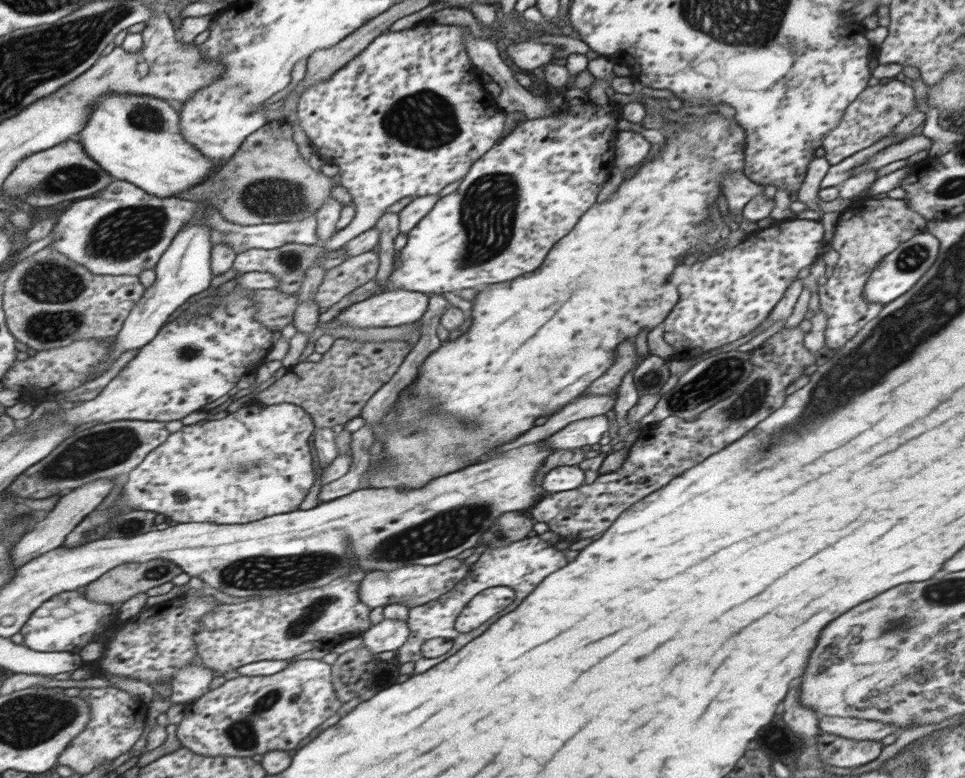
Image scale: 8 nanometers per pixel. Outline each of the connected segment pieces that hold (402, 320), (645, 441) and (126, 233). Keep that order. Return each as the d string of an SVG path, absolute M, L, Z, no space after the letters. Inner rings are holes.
M392 289L352 303L333 320L354 328L400 326L420 320L428 307L428 300L429 296L424 293Z
M784 327L774 335L770 336L760 347L754 348L751 352L754 369L749 377L736 387L736 392L728 396L724 401L710 406L700 413L694 421L684 421L682 418L670 416L659 421L654 426L649 426L642 431L639 437L632 444L630 453L619 469L613 472L598 475L592 484L582 484L578 488L555 492L552 496L547 495L536 505L532 505L530 514L537 523L546 523L549 530L560 534L561 540L582 540L582 538L597 538L617 520L617 518L632 506L635 502L668 484L680 473L700 464L706 458L720 453L728 444L740 439L744 434L754 429L762 420L770 417L785 402L787 387L805 374L804 370L816 362L817 354L804 346L804 330L800 327L793 329Z
M115 179L96 197L73 201L57 218L52 249L85 266L97 275L140 276L144 269L158 266L176 234L187 227L202 203L179 197L160 198L126 180Z

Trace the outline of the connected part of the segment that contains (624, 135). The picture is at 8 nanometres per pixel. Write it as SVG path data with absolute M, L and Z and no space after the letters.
M618 131L615 139L615 166L621 170L638 164L651 148L650 142L640 133Z

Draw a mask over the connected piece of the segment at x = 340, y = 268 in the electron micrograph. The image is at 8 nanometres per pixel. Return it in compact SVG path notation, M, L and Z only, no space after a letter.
M364 252L326 270L322 283L314 293L314 302L322 308L334 306L346 294L374 280L378 274L379 254Z

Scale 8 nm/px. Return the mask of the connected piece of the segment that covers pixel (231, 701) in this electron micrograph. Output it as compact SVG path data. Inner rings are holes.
M302 659L270 676L230 675L222 685L184 706L184 716L176 728L181 746L202 756L252 757L272 750L294 750L322 722L342 706L332 682L332 668L322 659Z

